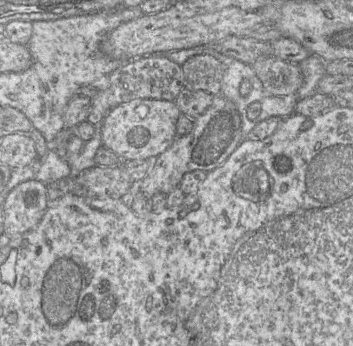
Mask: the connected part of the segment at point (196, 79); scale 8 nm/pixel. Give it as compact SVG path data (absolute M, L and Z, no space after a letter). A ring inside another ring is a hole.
M198 55L189 58L181 66L184 88L202 90L212 96L221 94L223 66L211 55Z

